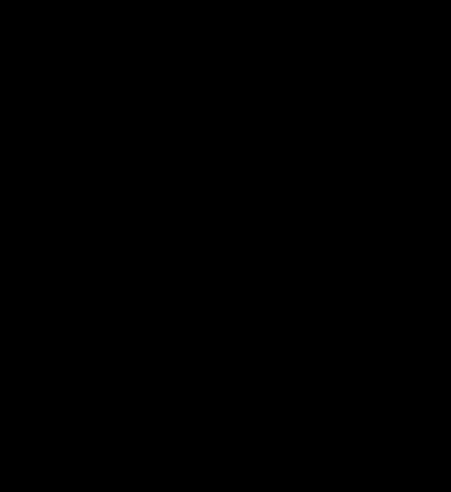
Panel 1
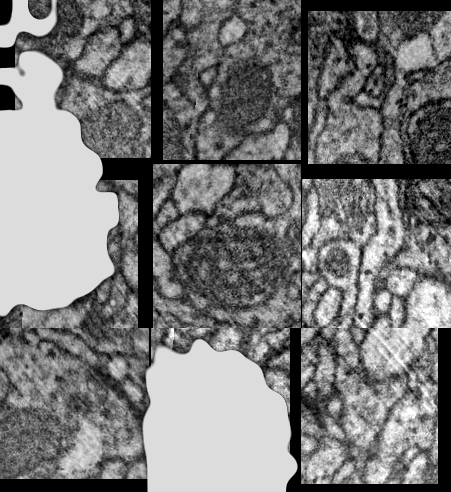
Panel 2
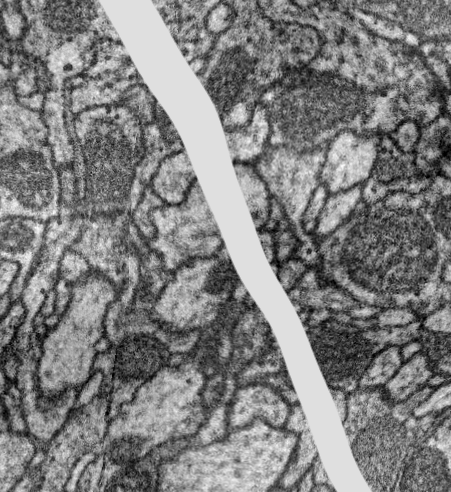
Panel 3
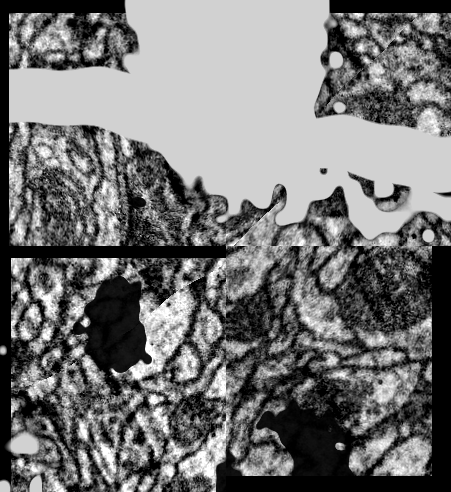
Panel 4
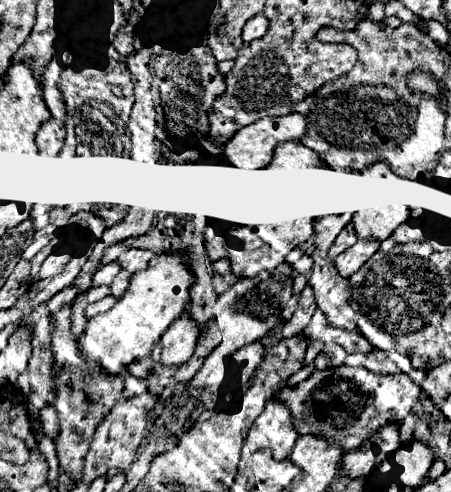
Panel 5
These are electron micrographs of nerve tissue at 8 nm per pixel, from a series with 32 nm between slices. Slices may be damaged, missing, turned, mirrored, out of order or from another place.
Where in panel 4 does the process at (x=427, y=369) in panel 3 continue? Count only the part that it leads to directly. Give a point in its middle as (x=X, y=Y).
(x=411, y=460)

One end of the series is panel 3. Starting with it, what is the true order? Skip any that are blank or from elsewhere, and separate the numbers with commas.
3, 2, 5, 4

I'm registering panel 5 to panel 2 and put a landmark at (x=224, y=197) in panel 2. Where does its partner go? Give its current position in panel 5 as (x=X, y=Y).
(x=399, y=225)

